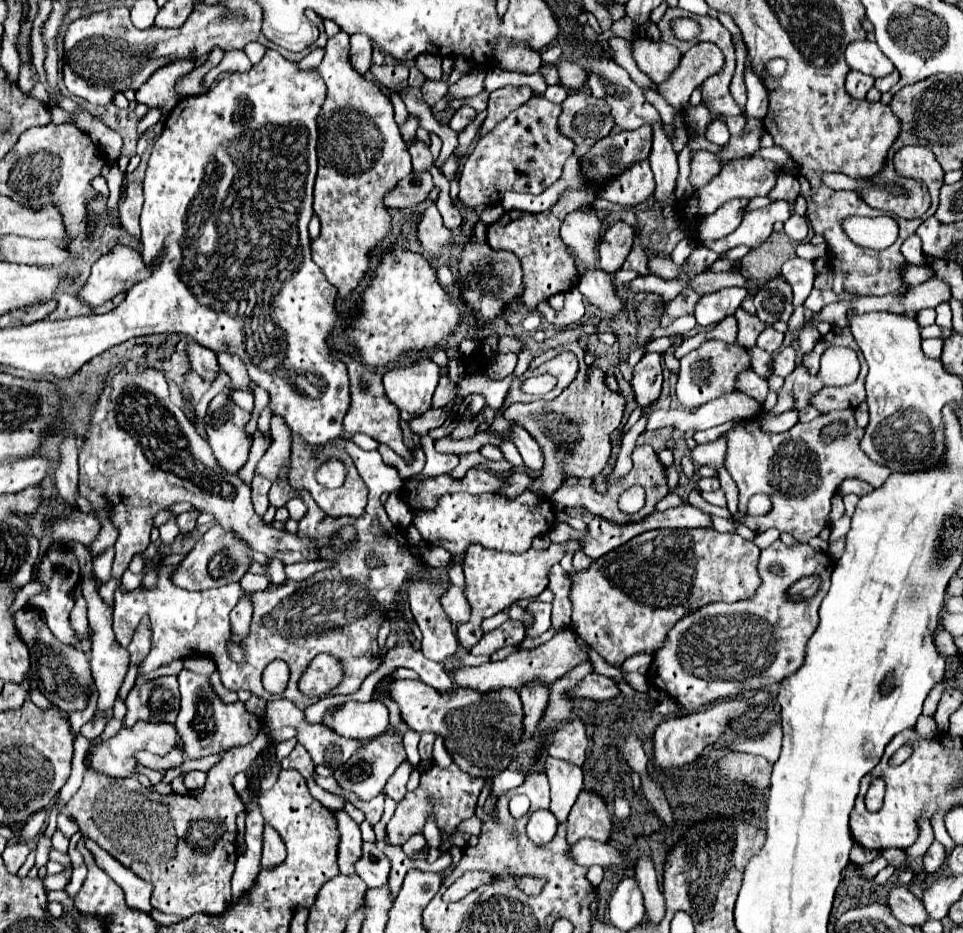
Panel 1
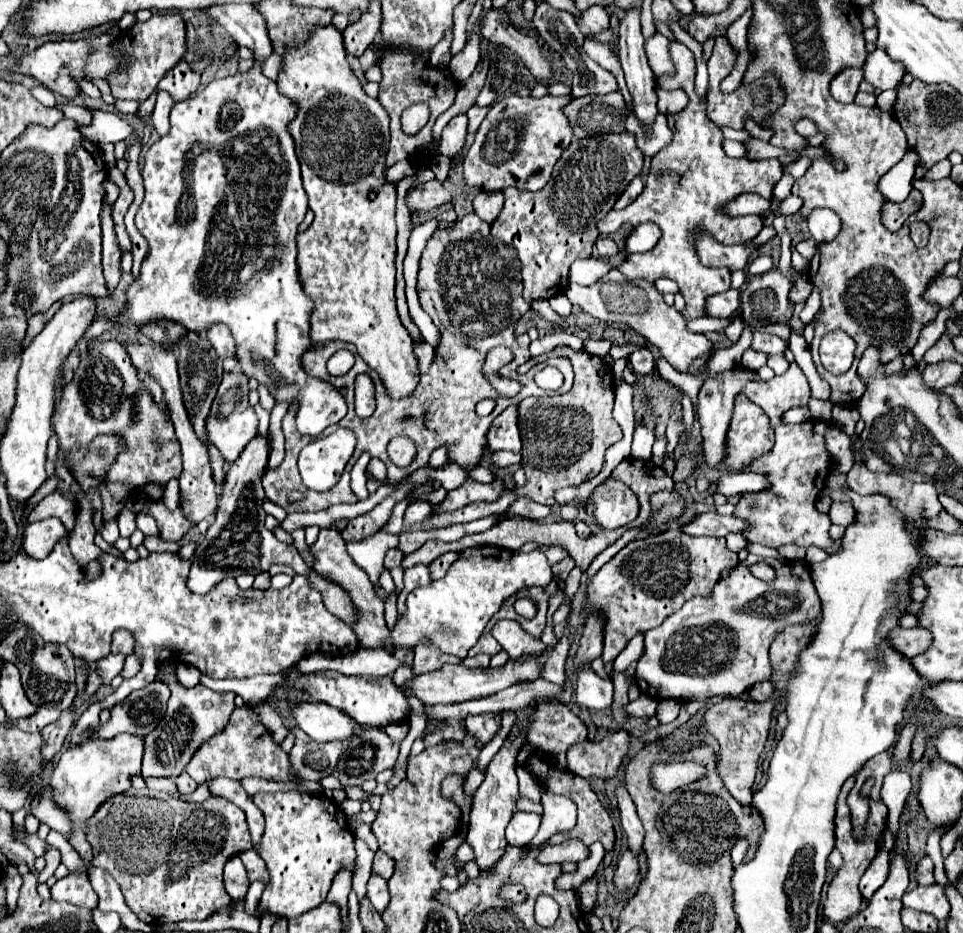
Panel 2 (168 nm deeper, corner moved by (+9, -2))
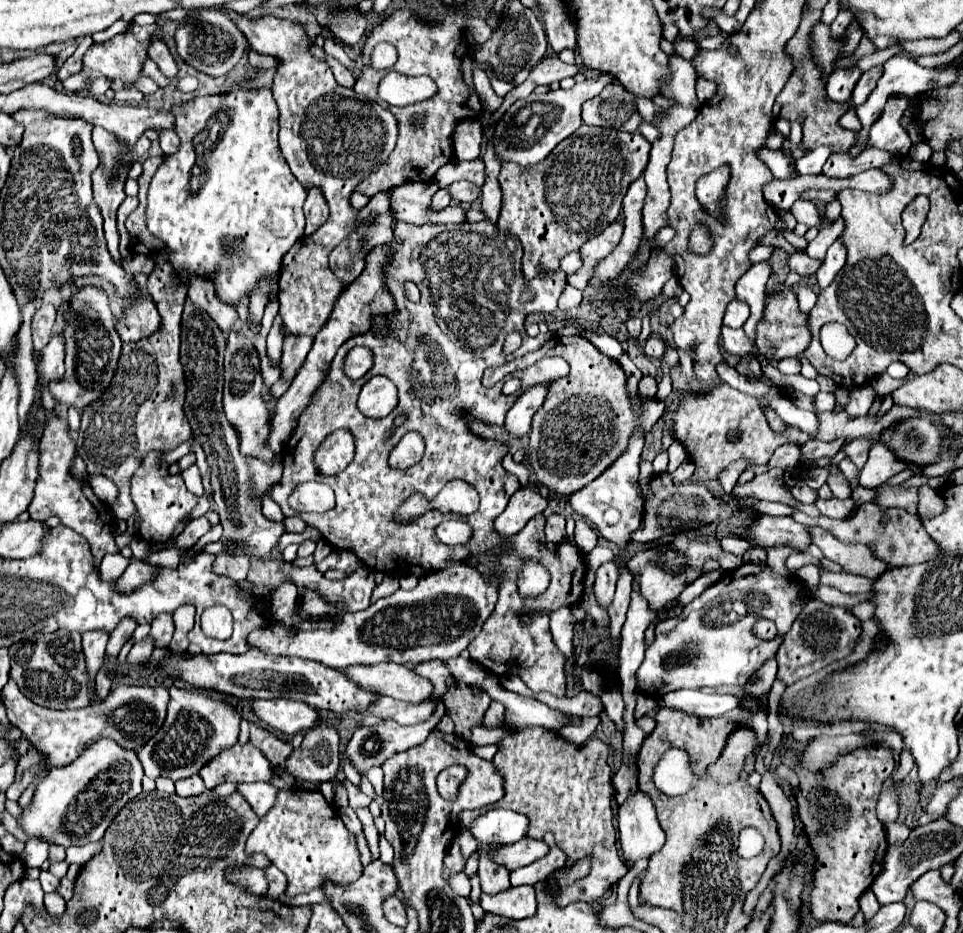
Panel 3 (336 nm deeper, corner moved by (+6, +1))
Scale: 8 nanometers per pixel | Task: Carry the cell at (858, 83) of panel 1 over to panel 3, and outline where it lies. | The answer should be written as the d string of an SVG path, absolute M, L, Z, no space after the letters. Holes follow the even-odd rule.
M847 67L847 69L837 69L831 73L831 77L827 79L827 95L833 101L849 101L851 99L851 91L857 85L861 77L861 71L857 67Z

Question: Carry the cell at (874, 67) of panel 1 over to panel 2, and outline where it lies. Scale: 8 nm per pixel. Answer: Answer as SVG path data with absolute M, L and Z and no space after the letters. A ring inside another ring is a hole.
M872 50L868 52L866 60L864 60L864 80L870 82L872 86L876 86L878 90L888 90L888 88L896 88L896 84L902 80L904 76L904 68L896 62L892 62L884 52L880 50Z

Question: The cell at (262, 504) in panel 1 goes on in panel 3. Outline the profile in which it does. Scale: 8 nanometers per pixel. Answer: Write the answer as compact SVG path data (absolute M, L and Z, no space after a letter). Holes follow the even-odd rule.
M289 333L283 341L283 353L281 353L281 377L283 379L293 379L293 375L299 371L299 367L303 365L309 349L311 349L313 337L295 337L293 333Z

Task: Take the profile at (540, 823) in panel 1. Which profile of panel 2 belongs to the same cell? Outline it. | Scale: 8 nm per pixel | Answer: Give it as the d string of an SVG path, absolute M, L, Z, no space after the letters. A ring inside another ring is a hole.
M516 812L506 828L506 840L512 846L526 846L540 828L540 814L536 812Z

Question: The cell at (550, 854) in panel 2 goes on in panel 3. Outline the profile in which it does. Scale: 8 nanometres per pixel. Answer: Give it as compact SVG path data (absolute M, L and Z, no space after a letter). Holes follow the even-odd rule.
M523 839L511 845L503 845L491 853L491 861L507 867L509 871L515 871L519 867L525 867L541 857L547 855L547 845L543 841L535 839Z

